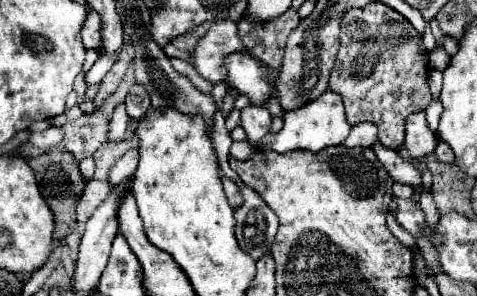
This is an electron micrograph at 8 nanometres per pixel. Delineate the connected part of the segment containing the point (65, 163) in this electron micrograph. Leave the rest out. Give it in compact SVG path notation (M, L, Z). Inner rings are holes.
M55 150L55 152L45 152L37 158L29 158L31 168L35 170L37 176L37 184L41 190L41 196L47 200L47 206L51 208L53 216L55 216L55 230L53 230L53 238L61 240L67 234L73 232L75 228L75 204L85 188L85 180L75 164L75 158L71 152L67 150Z

